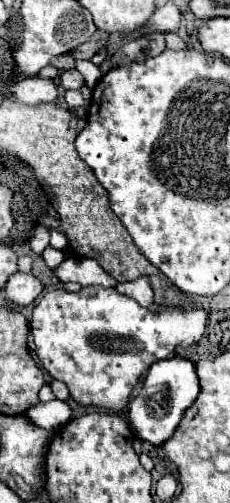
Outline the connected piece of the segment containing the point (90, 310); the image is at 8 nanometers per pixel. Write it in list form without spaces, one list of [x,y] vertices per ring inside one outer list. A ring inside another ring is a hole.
[[[89,285],[81,287],[77,293],[65,289],[47,291],[33,309],[31,335],[35,339],[35,353],[45,371],[53,379],[63,381],[81,407],[107,407],[119,413],[125,409],[139,377],[155,361],[171,357],[175,347],[197,343],[207,319],[209,313],[199,309],[181,311],[169,307],[155,313],[115,289]],[[91,371],[97,381],[91,381]]]

